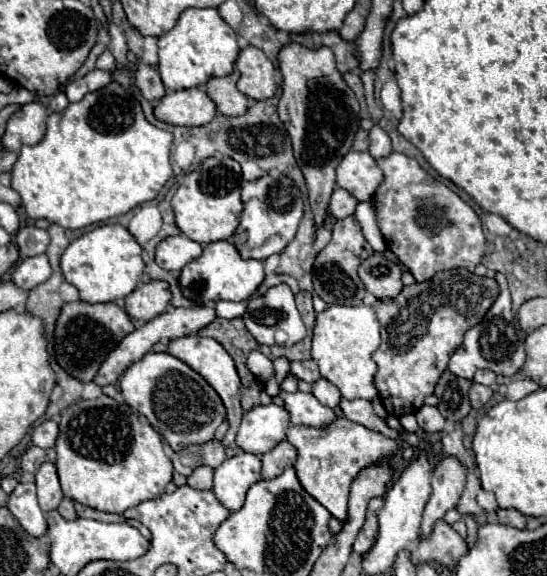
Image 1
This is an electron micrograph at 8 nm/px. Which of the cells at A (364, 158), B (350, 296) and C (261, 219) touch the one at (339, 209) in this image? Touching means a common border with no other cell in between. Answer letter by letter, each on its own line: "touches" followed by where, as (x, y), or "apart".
A: touches (349, 193)
B: touches (343, 217)
C: apart

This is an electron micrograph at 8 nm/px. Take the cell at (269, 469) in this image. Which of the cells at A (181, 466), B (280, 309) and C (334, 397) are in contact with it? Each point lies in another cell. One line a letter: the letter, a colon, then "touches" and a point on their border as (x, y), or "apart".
A: apart
B: apart
C: apart

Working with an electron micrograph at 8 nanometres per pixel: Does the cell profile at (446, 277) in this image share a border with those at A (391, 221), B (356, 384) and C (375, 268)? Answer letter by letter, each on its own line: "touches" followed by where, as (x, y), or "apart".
A: touches (446, 269)
B: touches (375, 350)
C: touches (391, 298)

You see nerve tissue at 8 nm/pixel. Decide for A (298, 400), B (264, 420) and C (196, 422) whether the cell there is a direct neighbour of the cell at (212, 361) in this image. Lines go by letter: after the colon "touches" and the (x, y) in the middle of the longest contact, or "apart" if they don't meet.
A: apart
B: touches (237, 430)
C: touches (203, 379)

